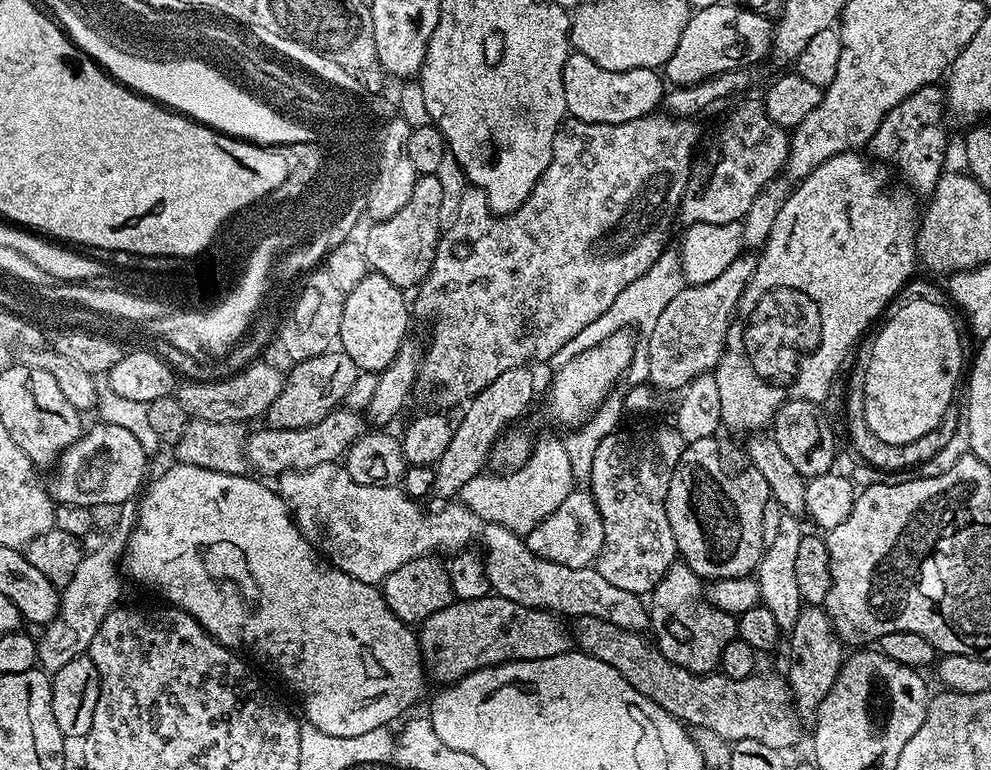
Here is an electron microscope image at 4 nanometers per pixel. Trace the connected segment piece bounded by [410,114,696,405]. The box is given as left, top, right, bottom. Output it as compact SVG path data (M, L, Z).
M653 114L643 116L630 122L621 124L599 124L598 122L582 122L581 120L565 119L556 137L552 139L552 157L542 174L542 178L532 187L532 193L522 202L518 210L507 214L494 214L488 205L486 194L478 187L465 187L461 196L461 205L458 209L458 218L454 226L450 226L442 232L436 257L427 278L415 289L416 301L410 304L411 311L416 312L424 320L433 320L432 341L428 344L428 353L423 353L419 361L419 383L428 388L436 388L436 400L440 404L460 404L477 396L498 374L506 374L511 368L523 368L525 366L536 366L539 360L548 360L551 356L560 356L563 353L566 342L570 342L578 334L578 330L584 330L610 306L614 306L614 298L630 286L664 252L665 241L640 240L672 207L679 205L684 198L684 191L688 188L688 180L692 177L694 163L692 155L696 152L696 124L692 118L677 118L671 114Z

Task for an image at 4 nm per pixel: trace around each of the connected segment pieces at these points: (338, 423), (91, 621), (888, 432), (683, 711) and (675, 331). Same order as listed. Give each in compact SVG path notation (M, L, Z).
M346 407L335 408L330 414L326 414L326 418L322 418L322 422L318 422L314 426L306 426L298 430L282 430L281 428L261 427L262 430L252 432L245 444L245 452L248 455L248 465L257 475L261 477L273 476L279 478L286 472L305 472L314 466L322 466L323 464L335 464L347 453L348 447L356 441L365 431L366 424L362 421L361 413L352 412Z
M131 500L121 505L119 509L120 518L116 532L109 536L108 540L94 552L89 551L78 564L77 573L74 574L67 586L61 591L60 606L56 612L55 618L51 623L45 625L42 638L37 641L37 663L39 667L49 673L55 674L62 666L72 662L78 655L85 655L94 640L94 636L98 632L99 626L112 611L120 596L120 578L118 576L118 558L125 553L127 549L128 537L131 535L131 529L135 527L137 522L137 514L139 512L139 503Z
M912 300L904 304L884 324L884 329L871 341L872 353L870 366L864 379L864 417L866 426L882 442L905 444L930 434L930 430L940 427L942 414L953 407L952 395L956 392L956 383L960 380L960 363L964 352L960 349L960 332L952 321L952 316L940 304L932 300Z
M593 616L575 617L574 624L574 644L579 651L618 670L638 694L662 706L675 720L714 730L714 734L729 742L757 740L781 750L788 750L797 742L799 717L787 679L753 674L735 680L722 674L697 674L670 662L670 658L661 654L655 643L640 632L622 630Z
M748 252L741 253L718 278L714 278L714 281L682 286L678 294L670 300L669 305L662 310L652 329L649 329L648 344L644 346L648 368L646 376L656 390L681 391L694 377L713 371L719 364L720 356L724 351L725 338L728 335L728 327L740 303L741 295L756 269L756 261L755 255Z

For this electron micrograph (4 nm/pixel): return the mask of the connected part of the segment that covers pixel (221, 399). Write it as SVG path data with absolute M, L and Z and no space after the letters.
M257 362L249 364L241 372L235 372L227 378L211 380L194 380L184 382L177 387L174 395L180 400L182 410L193 420L206 422L249 422L255 416L263 417L269 406L278 398L278 394L286 383L285 373L280 373L272 364Z

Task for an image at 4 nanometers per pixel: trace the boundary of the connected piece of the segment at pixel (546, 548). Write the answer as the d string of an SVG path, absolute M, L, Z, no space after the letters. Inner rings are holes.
M574 490L568 495L566 502L562 502L562 506L554 510L554 514L538 522L526 537L528 549L534 554L538 554L544 560L558 562L571 568L589 567L600 555L603 541L604 531L598 506L588 490Z

